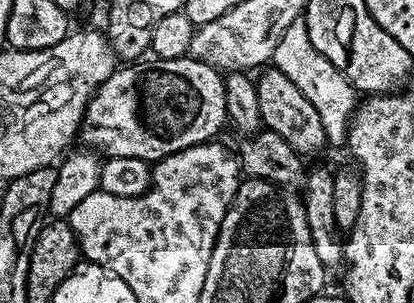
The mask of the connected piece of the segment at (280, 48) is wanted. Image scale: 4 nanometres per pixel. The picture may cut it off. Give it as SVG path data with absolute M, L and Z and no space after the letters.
M303 16L296 18L283 32L275 47L272 63L310 100L322 122L325 142L332 148L343 148L347 142L347 128L358 104L356 90L325 56L314 51Z

